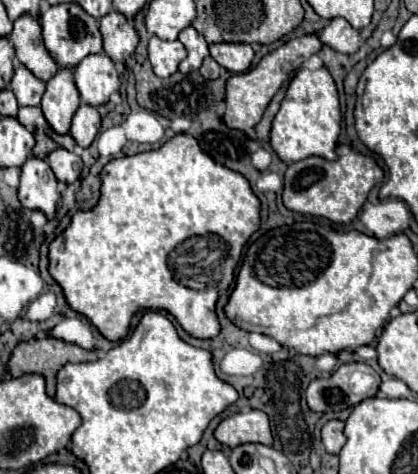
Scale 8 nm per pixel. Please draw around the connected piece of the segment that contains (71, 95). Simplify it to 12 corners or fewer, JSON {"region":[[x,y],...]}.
{"region":[[61,67],[41,101],[57,133],[67,133],[79,107],[73,69]]}

